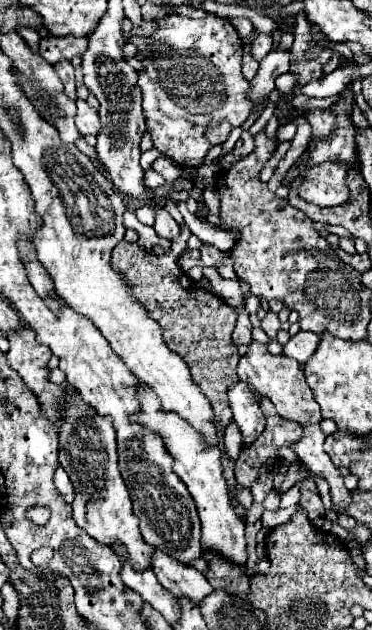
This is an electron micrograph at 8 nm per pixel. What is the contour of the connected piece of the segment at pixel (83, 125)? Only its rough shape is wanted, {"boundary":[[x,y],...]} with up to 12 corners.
{"boundary":[[75,99],[75,125],[81,135],[97,135],[99,115],[87,101]]}

